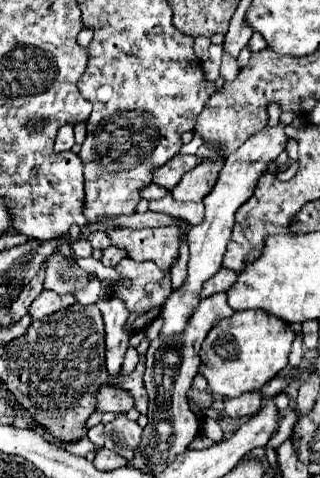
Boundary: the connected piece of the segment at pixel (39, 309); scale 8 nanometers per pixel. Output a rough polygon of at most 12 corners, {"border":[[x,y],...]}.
{"border":[[43,289],[29,315],[43,319],[75,303],[73,295]]}

